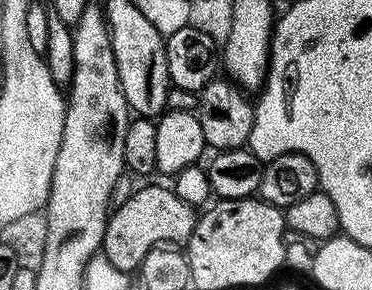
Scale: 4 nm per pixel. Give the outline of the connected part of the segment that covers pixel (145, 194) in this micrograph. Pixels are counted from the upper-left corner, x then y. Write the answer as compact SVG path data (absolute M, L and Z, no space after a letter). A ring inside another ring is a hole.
M150 184L139 192L134 192L122 205L109 213L104 238L100 249L101 255L116 266L116 270L130 274L142 265L148 250L159 246L182 246L190 239L196 221L195 205L184 202L174 192L173 187L161 188Z

